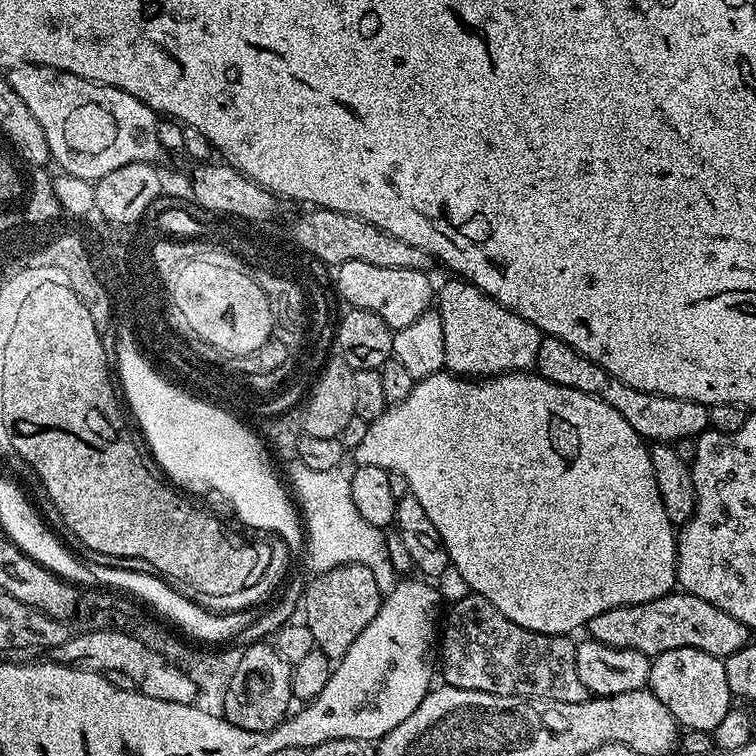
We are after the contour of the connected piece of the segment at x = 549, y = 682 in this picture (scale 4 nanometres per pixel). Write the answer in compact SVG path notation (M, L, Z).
M469 591L467 595L449 610L448 621L442 624L442 635L438 640L438 672L444 675L444 684L462 690L482 690L495 696L526 696L529 700L583 702L589 699L590 693L582 686L582 678L578 678L577 641L571 635L555 636L526 630L518 626L518 622L510 622L498 606L477 592Z

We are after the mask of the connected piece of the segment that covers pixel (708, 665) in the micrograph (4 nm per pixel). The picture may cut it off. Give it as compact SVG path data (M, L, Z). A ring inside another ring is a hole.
M693 648L666 650L655 656L647 687L658 698L658 702L670 710L681 729L693 728L704 734L711 734L734 704L732 691L726 682L723 659Z

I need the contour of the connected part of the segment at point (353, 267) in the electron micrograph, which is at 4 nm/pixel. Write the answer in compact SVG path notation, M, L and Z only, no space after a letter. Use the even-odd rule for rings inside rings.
M346 262L339 265L334 272L334 288L339 291L339 299L347 298L353 303L354 308L370 310L382 318L394 330L410 326L414 318L418 318L423 312L429 311L434 304L434 284L428 281L430 278L428 272L419 272L418 270L390 270L390 266L370 266L370 262Z

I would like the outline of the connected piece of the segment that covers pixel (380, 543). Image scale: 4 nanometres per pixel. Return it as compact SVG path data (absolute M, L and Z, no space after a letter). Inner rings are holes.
M299 462L292 463L288 468L288 476L286 472L286 480L306 529L306 552L312 555L315 571L329 572L343 564L361 564L377 577L383 572L391 573L392 559L385 533L370 526L370 522L358 514L354 498L350 498L349 477L343 476L342 471L337 469L314 470Z

